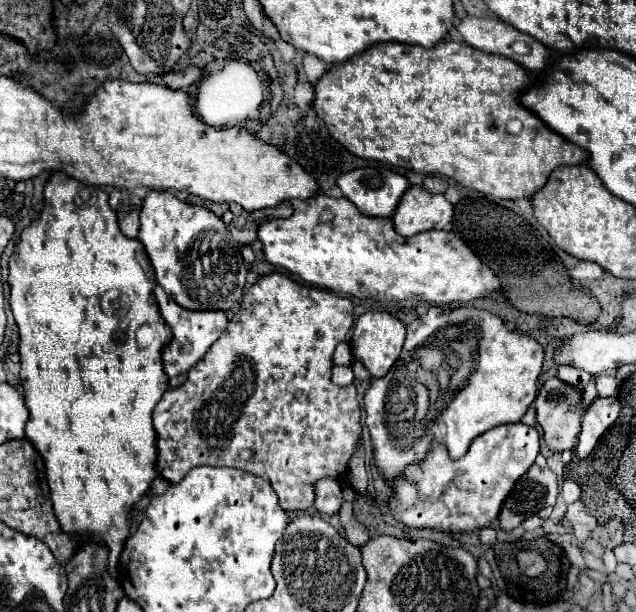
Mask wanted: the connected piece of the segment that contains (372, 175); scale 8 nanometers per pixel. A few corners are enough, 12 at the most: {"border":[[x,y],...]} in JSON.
{"border":[[390,168],[338,176],[342,194],[368,216],[394,216],[410,182]]}

